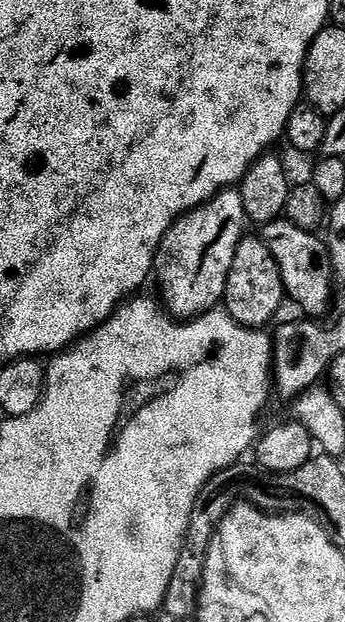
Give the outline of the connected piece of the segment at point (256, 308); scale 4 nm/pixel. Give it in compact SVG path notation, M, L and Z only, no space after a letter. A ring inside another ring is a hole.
M244 234L237 245L237 253L233 253L233 269L229 269L223 303L225 310L238 323L256 329L266 328L266 323L278 313L279 306L285 303L285 292L277 261L273 261L273 253L269 253L265 241L258 234Z

